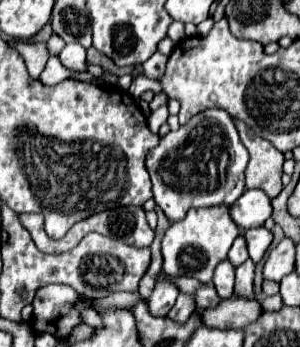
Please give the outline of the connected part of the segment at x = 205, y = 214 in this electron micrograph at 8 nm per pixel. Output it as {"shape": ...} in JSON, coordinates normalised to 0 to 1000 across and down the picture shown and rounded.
{"shape":[[[683,597],[683,602],[637,602],[610,637],[570,643],[543,683],[543,787],[577,798],[650,798],[677,816],[697,816],[710,781],[730,752],[757,741],[783,683],[797,677],[797,654],[763,620],[763,597]]]}

